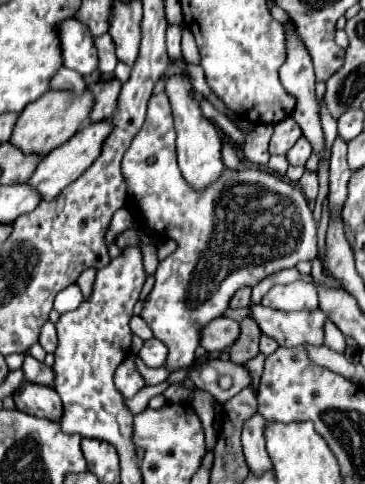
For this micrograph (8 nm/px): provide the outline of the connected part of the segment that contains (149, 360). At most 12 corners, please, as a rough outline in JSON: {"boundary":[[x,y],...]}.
{"boundary":[[161,340],[143,344],[139,358],[147,366],[165,364],[167,352]]}

